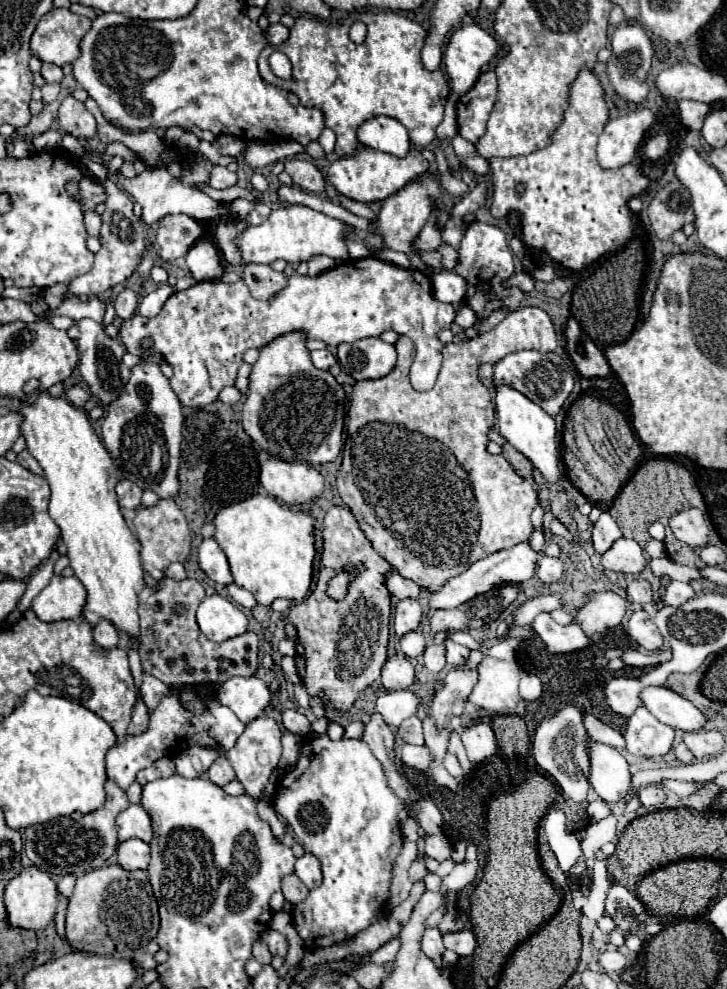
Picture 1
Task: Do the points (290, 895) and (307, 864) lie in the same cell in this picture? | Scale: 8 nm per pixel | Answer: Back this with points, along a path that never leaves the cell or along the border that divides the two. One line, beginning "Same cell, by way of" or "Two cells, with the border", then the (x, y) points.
Two cells, with the border (294, 873), (297, 875), (297, 878), (299, 878), (299, 880), (301, 880), (301, 882), (303, 882), (305, 886), (307, 886), (307, 888), (310, 891)

